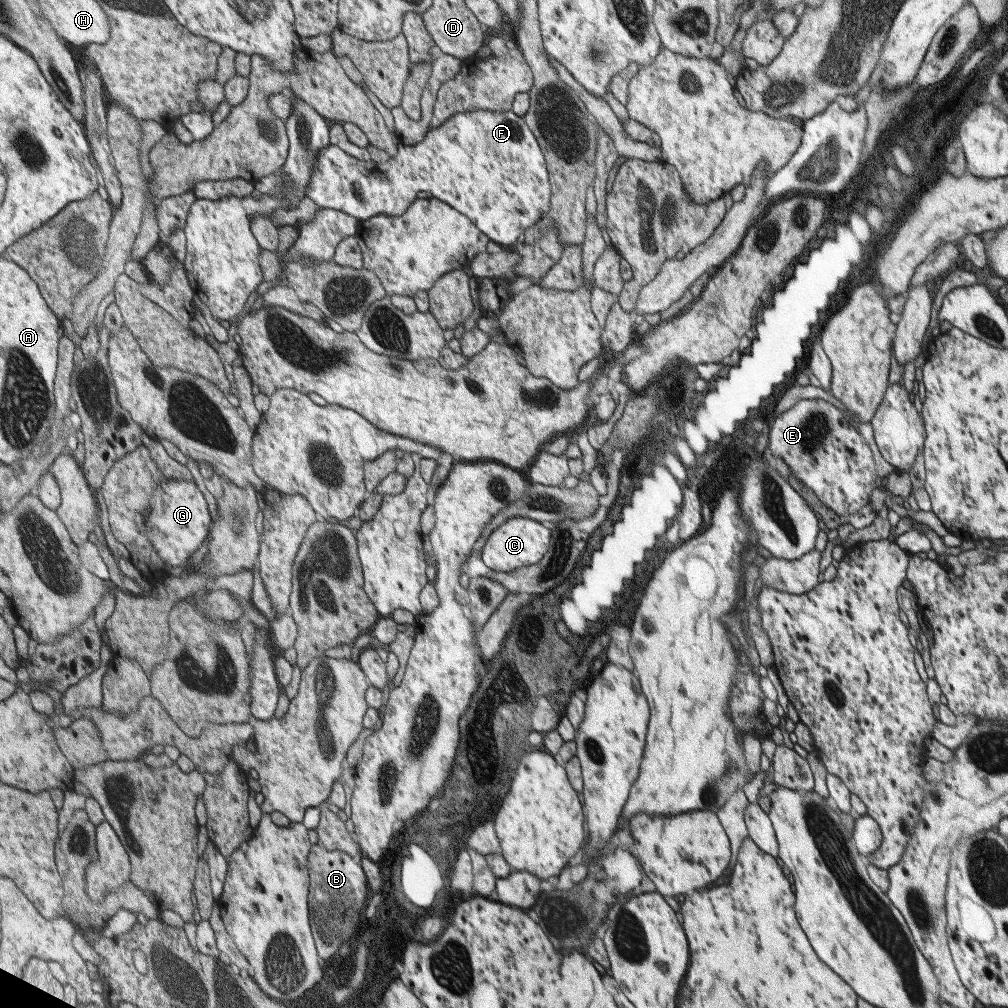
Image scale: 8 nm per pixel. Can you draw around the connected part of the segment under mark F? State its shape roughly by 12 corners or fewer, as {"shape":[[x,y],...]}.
{"shape":[[510,110],[460,112],[375,163],[331,144],[306,196],[362,223],[430,192],[488,240],[552,207]]}

